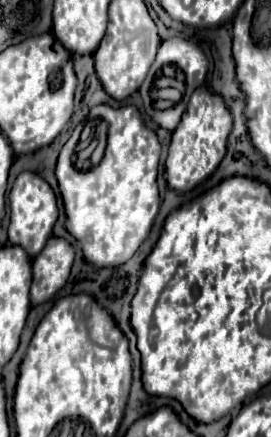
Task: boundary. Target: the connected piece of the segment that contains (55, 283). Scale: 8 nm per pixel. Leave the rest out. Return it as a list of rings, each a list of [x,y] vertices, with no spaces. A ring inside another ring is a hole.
[[[51,237],[45,249],[33,259],[31,303],[39,305],[51,299],[67,281],[73,265],[73,247],[63,237]]]

